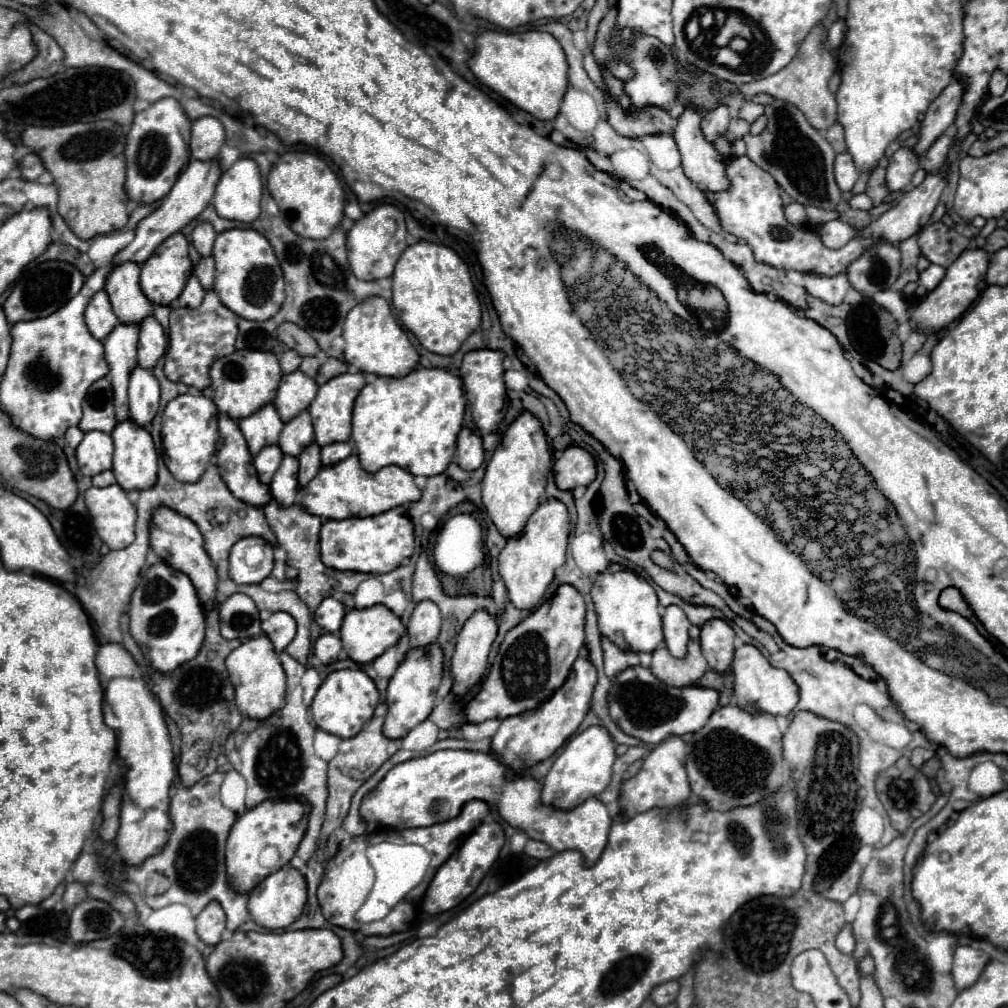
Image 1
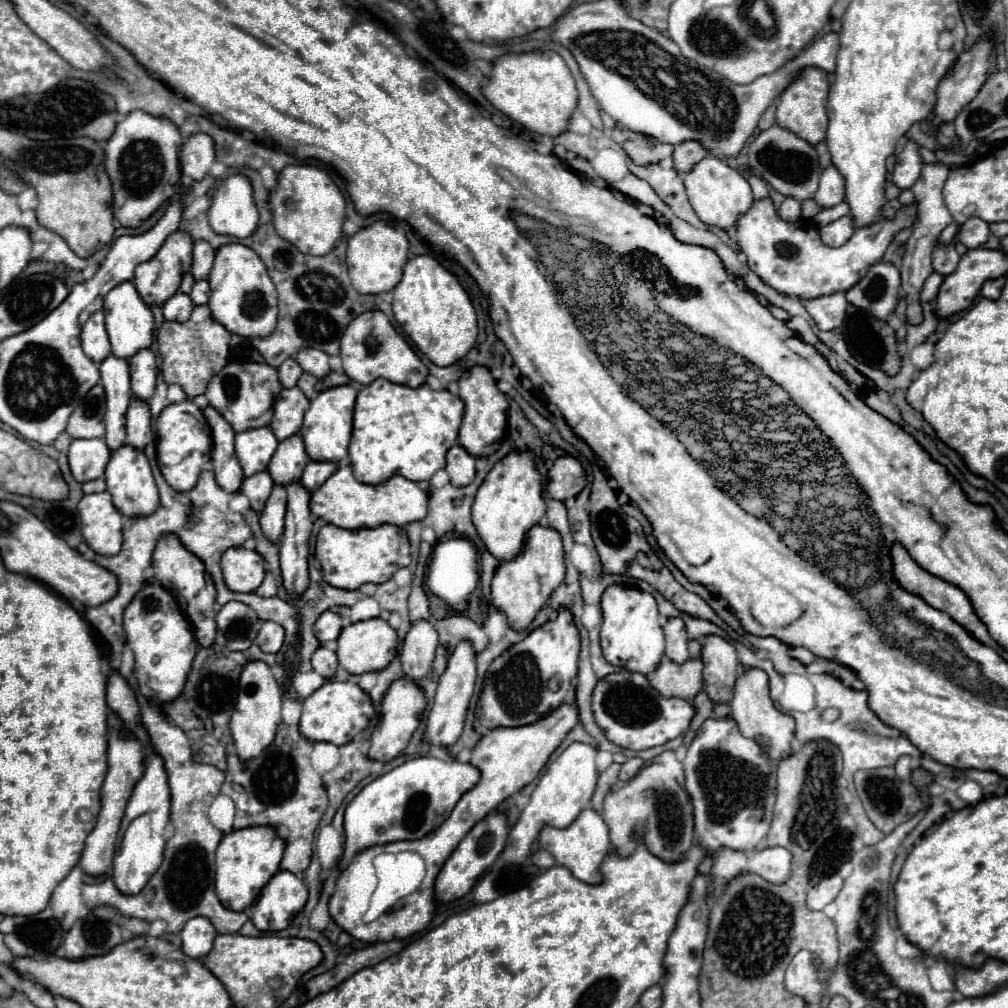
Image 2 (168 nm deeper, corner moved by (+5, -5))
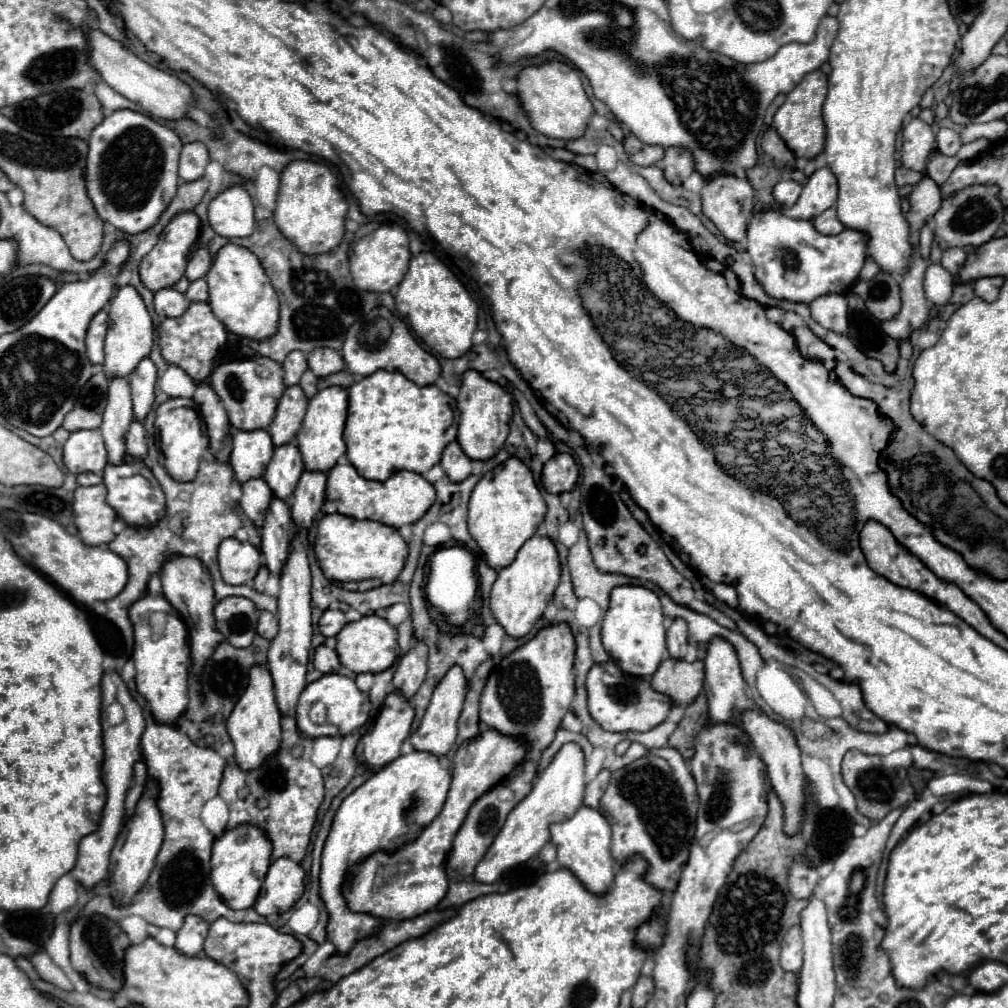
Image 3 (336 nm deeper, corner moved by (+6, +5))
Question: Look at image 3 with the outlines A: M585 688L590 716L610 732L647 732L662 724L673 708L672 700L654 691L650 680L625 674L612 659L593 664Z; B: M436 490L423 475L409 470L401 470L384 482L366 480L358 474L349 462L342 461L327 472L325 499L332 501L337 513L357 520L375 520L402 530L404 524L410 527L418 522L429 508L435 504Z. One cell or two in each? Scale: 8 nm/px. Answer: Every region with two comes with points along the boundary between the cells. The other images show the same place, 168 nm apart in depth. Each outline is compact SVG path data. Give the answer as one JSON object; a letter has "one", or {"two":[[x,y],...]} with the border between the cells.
{"A":"one","B":"one"}

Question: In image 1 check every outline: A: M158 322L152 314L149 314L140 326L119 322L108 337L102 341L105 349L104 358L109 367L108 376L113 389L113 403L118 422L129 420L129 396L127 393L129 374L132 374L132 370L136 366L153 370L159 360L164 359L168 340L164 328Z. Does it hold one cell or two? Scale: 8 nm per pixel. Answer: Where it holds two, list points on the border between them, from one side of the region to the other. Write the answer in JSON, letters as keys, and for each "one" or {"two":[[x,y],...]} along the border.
{"A":{"two":[[139,326],[136,345],[137,365]]}}

